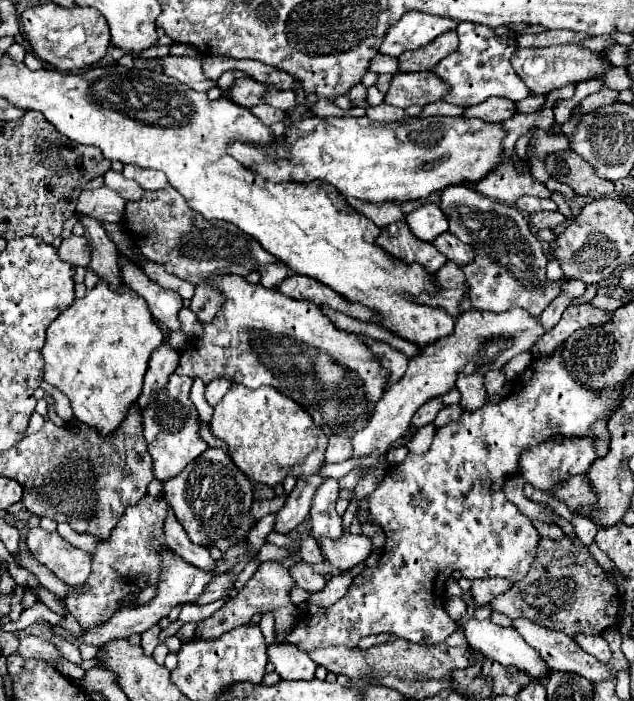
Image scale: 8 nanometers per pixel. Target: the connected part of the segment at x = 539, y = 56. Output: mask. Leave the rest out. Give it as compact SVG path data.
M564 44L564 46L548 46L548 48L518 48L512 54L512 66L532 94L548 94L550 90L560 88L568 82L590 80L592 76L600 74L602 68L608 66L608 62L600 54L592 54L582 46Z

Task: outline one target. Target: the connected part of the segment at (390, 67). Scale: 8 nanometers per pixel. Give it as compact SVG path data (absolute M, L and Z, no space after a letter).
M376 54L370 64L370 70L376 74L384 74L384 72L398 74L398 60L392 56L386 56L386 54Z

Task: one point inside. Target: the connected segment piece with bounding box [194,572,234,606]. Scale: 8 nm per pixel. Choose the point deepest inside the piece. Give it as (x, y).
(218, 587)

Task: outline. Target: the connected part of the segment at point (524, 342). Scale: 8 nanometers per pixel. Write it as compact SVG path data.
M470 308L456 318L454 334L440 338L438 342L420 350L418 356L410 358L408 370L400 382L392 384L382 400L376 404L376 410L368 426L356 436L352 436L354 458L368 456L372 452L386 452L388 446L410 428L410 420L416 410L432 398L440 398L450 392L456 384L456 376L462 374L486 374L490 370L502 368L520 352L532 352L538 340L544 336L544 326L538 318L530 316L524 308L510 308L506 312L488 312Z

